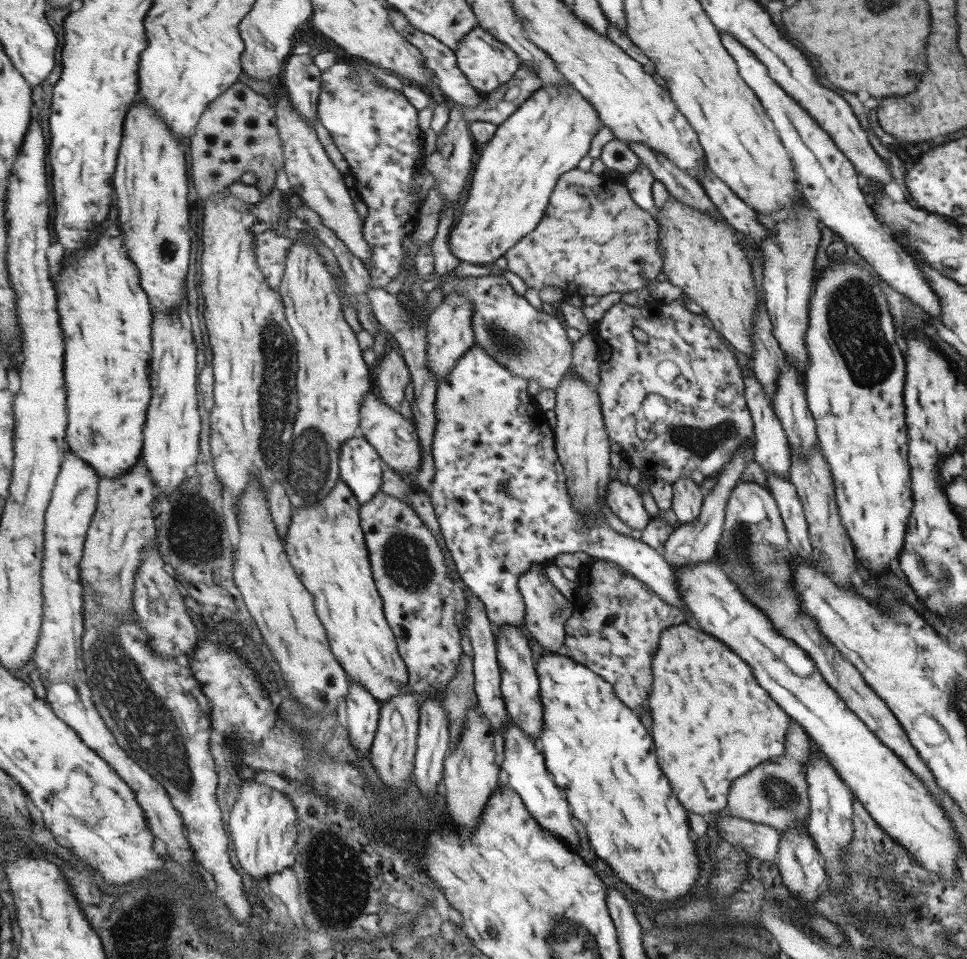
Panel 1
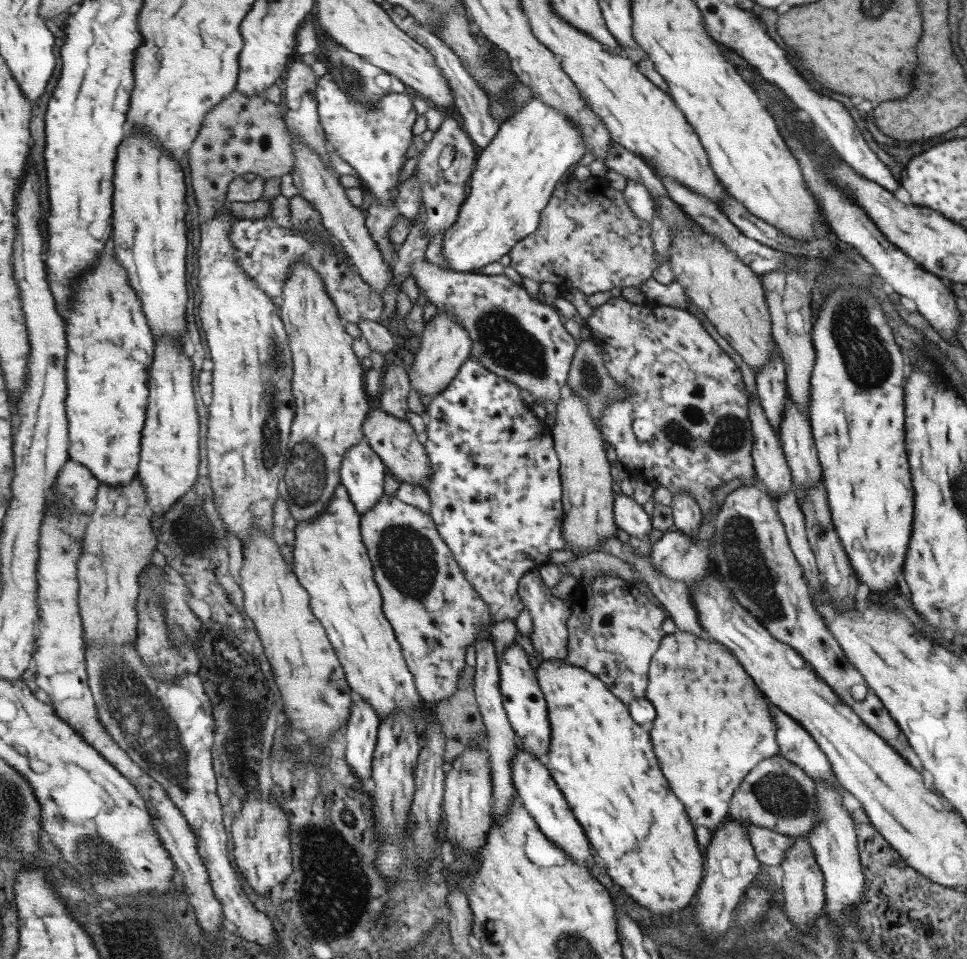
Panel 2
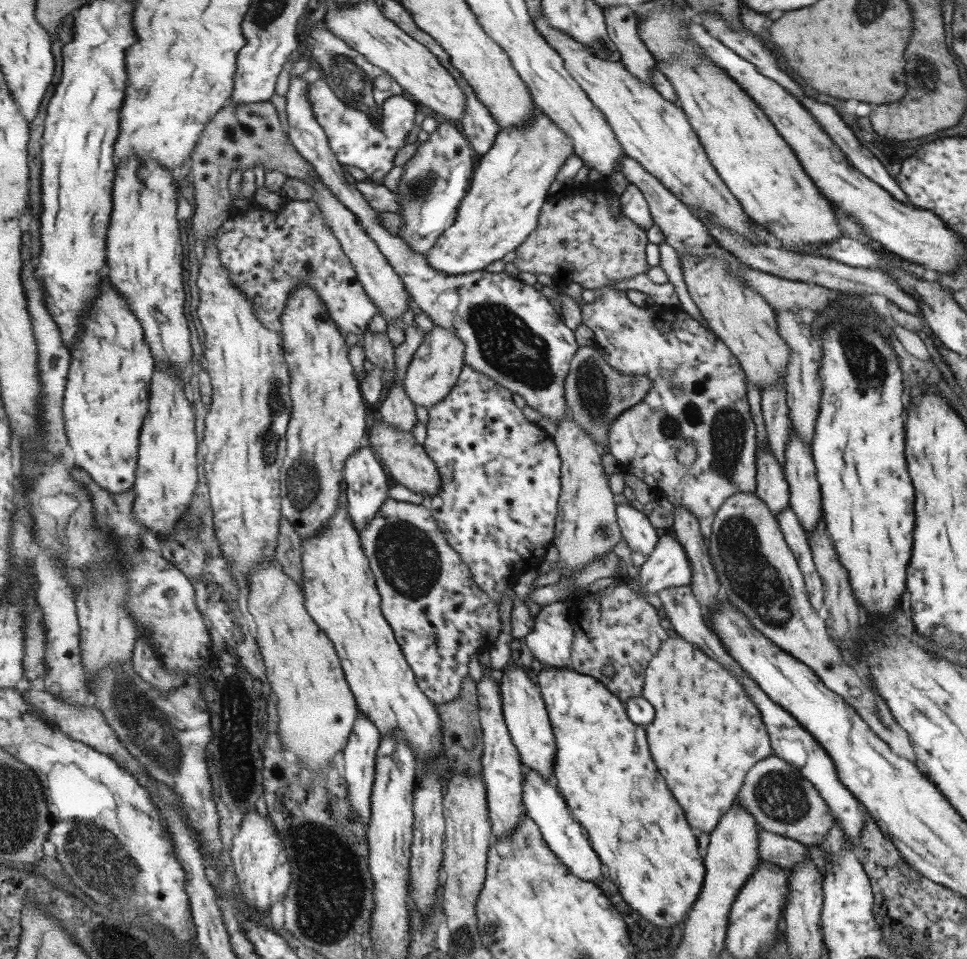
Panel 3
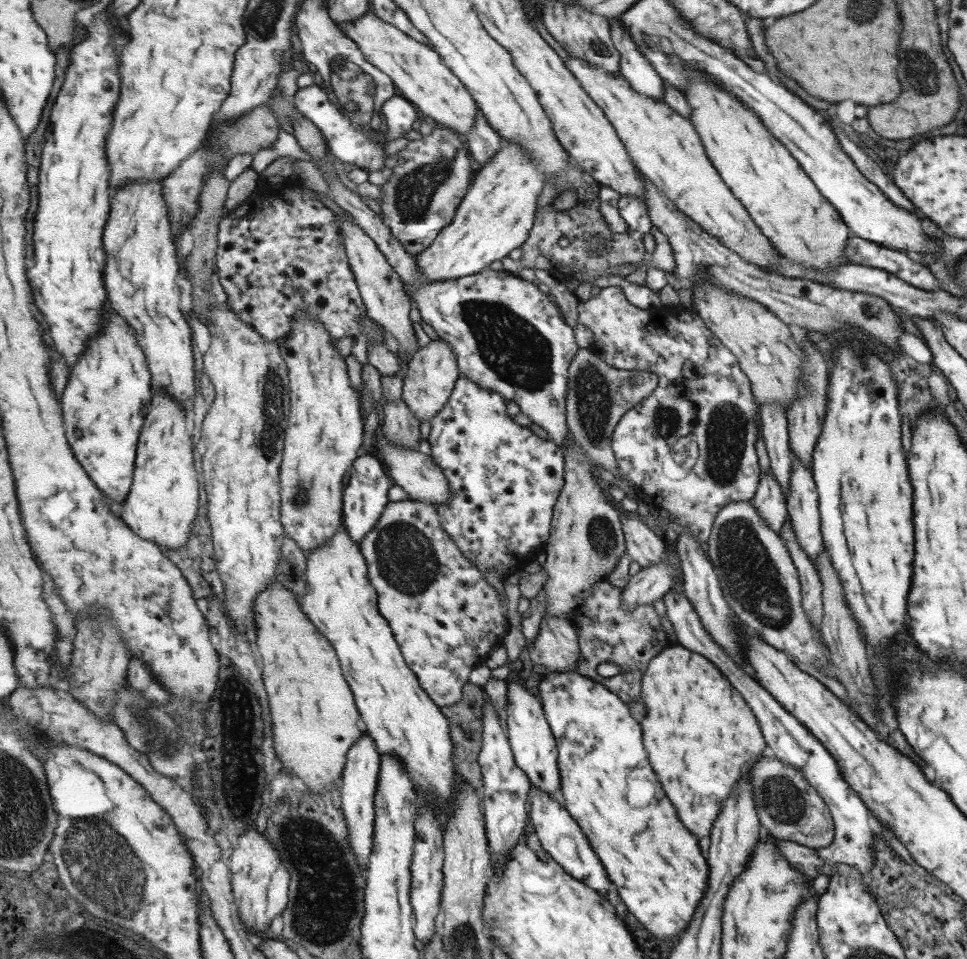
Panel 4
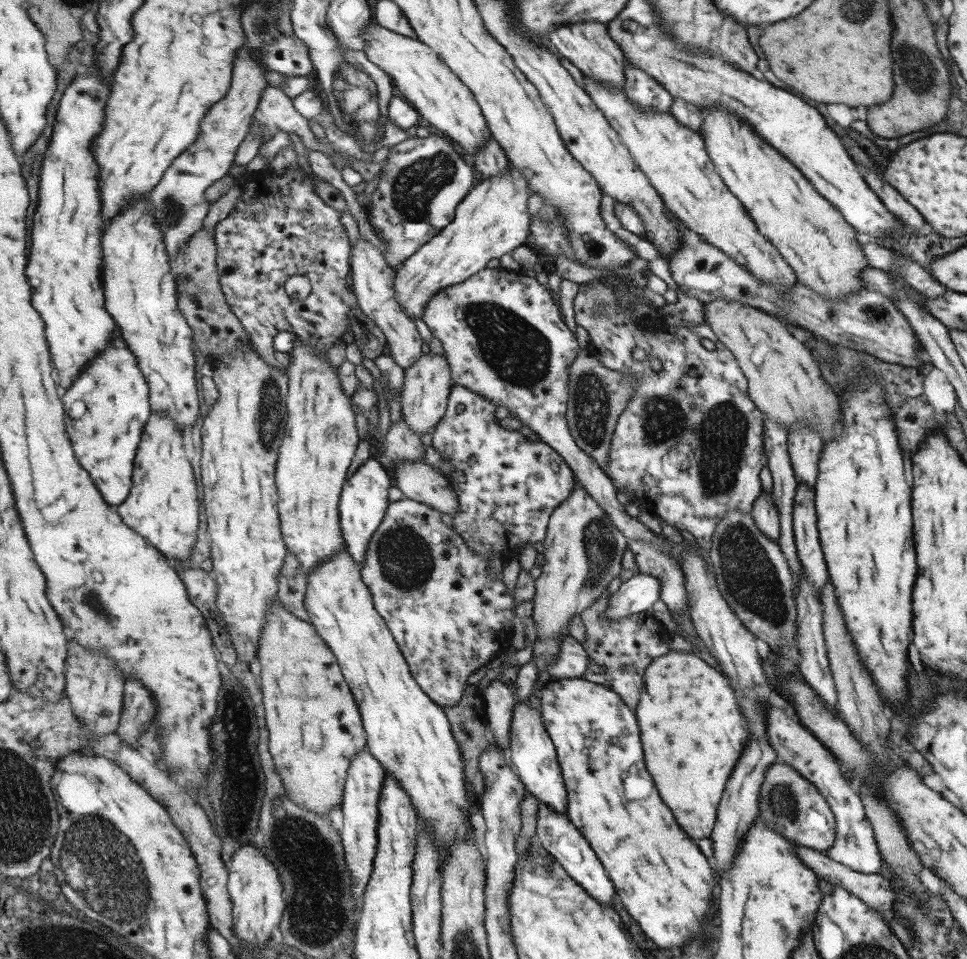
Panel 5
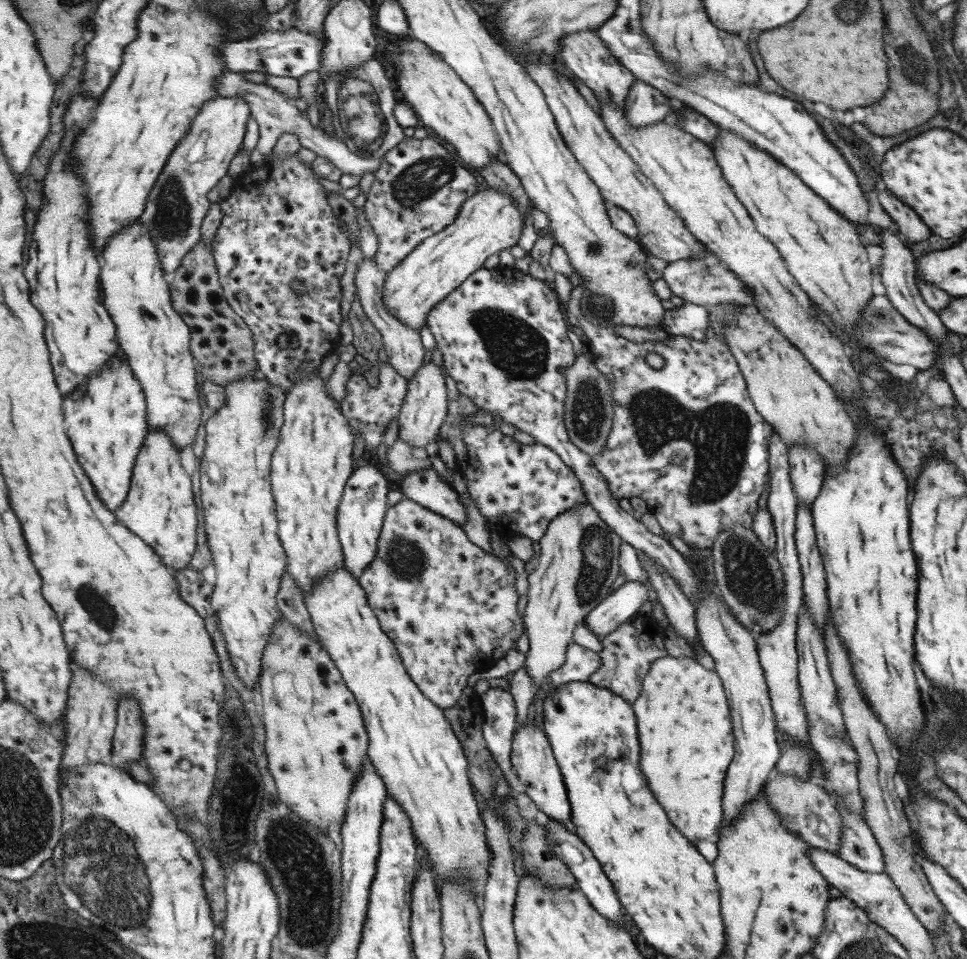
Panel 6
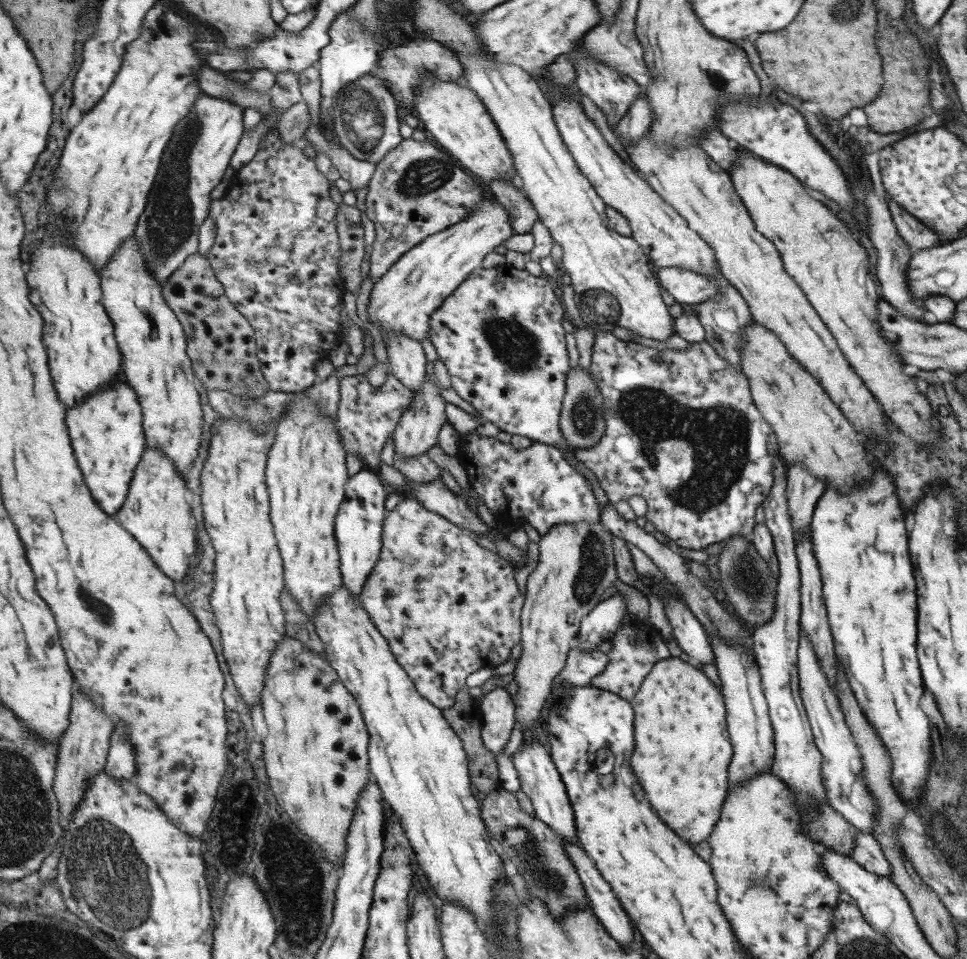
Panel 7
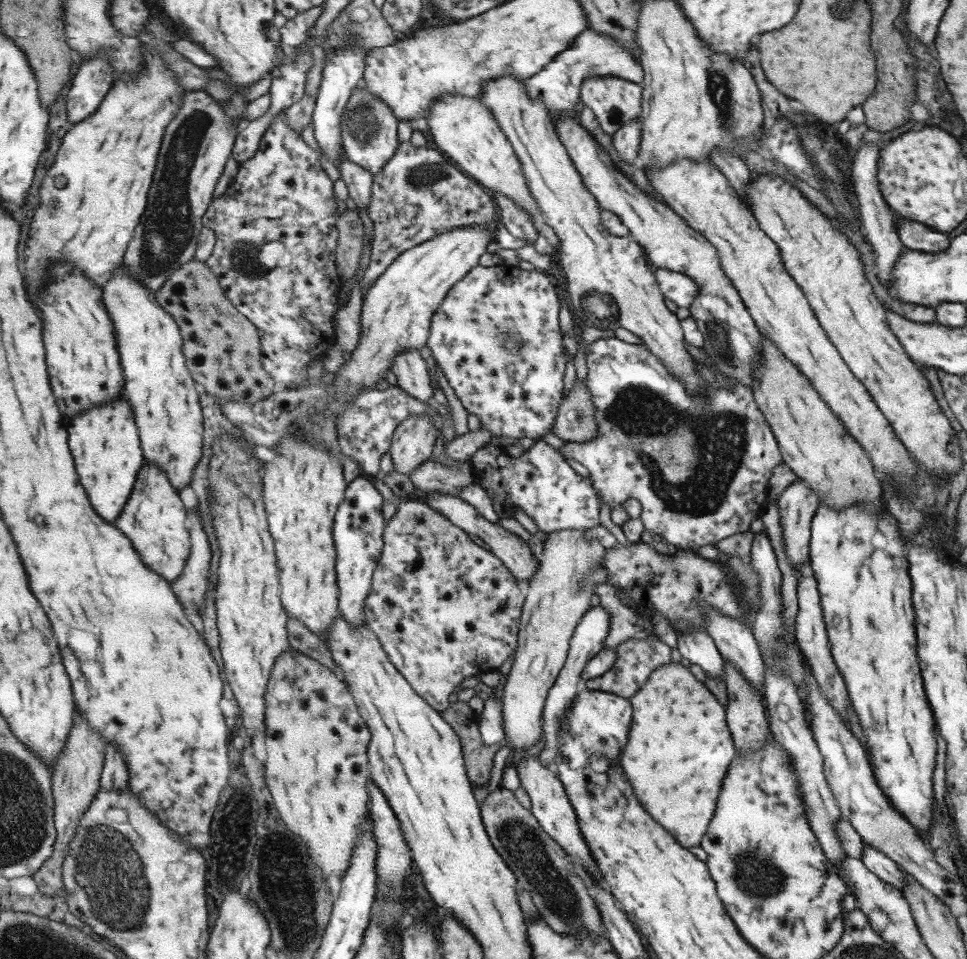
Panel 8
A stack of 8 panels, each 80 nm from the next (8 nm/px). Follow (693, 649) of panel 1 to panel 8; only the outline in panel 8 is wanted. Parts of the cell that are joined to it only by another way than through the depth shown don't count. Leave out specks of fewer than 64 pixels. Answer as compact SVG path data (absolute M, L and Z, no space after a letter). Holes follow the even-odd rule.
M681 662L658 667L653 678L641 686L641 694L629 698L633 704L633 738L625 746L625 774L637 790L637 798L645 802L645 810L665 830L673 830L680 846L698 847L717 808L721 776L736 750L725 726L724 708L703 682L697 682Z

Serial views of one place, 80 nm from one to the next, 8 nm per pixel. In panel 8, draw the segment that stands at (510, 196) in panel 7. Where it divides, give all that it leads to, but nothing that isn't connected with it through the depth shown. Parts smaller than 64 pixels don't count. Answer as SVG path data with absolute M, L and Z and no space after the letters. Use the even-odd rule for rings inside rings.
M492 190L498 207L500 208L500 220L513 236L527 240L529 245L537 242L540 234L531 220L530 214L525 212L516 200L511 200L506 194Z

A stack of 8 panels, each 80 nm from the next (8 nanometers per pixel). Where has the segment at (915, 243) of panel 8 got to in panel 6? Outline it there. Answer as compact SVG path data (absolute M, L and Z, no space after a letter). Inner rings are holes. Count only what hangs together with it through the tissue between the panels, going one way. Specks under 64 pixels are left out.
M877 190L877 200L885 214L898 226L898 235L902 240L925 240L930 230L919 220L912 208L901 204L890 190Z

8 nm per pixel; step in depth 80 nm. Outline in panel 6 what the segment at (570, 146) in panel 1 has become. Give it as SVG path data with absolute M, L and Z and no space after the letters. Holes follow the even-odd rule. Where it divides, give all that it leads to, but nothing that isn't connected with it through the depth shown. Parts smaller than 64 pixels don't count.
M488 189L477 192L463 205L457 220L447 229L426 238L391 273L384 286L385 307L421 332L428 326L428 317L454 290L457 290L473 273L485 266L487 258L499 254L501 250L515 246L525 228L524 217L519 203L508 190Z

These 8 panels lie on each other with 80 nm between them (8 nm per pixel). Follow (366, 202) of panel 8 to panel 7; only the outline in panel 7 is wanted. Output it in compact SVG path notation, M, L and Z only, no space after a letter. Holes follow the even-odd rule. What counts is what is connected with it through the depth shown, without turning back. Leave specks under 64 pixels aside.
M317 125L310 126L306 132L306 142L313 148L322 151L331 160L332 164L338 169L340 176L351 182L353 193L359 188L368 186L376 171L377 164L355 158L342 145L327 140L321 133L322 131Z

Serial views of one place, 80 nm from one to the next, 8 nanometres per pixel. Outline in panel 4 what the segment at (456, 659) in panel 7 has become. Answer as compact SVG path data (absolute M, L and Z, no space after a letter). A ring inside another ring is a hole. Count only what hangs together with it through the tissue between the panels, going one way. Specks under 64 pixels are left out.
M405 499L402 501L391 501L388 508L385 509L385 514L382 514L380 521L375 525L375 528L367 534L361 544L364 557L368 562L369 574L371 575L372 585L377 588L377 594L380 594L379 607L381 614L389 621L389 626L392 626L393 632L396 635L397 642L400 643L401 650L404 653L405 660L408 665L416 671L417 678L420 679L420 685L428 691L429 696L442 708L453 709L455 705L463 698L464 686L469 682L469 676L473 672L473 668L487 660L488 655L496 646L502 643L503 638L509 632L510 620L509 602L501 598L499 590L494 588L485 580L484 572L471 562L465 556L464 550L453 540L453 537L445 530L441 524L440 514L436 505L423 504L422 501L415 499Z

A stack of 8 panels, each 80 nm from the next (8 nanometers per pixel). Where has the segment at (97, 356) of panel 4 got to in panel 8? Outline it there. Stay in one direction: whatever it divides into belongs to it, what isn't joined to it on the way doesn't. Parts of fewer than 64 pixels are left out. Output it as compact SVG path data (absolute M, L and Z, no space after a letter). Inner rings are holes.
M126 394L103 406L78 414L68 423L70 446L76 461L81 482L89 490L89 498L107 522L115 523L124 512L125 505L132 496L140 470L147 463L141 445L140 427L137 426L136 411Z

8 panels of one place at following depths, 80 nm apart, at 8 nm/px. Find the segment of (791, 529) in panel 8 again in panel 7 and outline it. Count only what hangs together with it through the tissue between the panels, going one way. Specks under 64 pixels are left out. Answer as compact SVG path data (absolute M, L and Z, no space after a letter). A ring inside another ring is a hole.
M792 462L786 470L785 500L790 516L792 535L798 540L802 534L810 534L813 509L825 489L824 482Z

